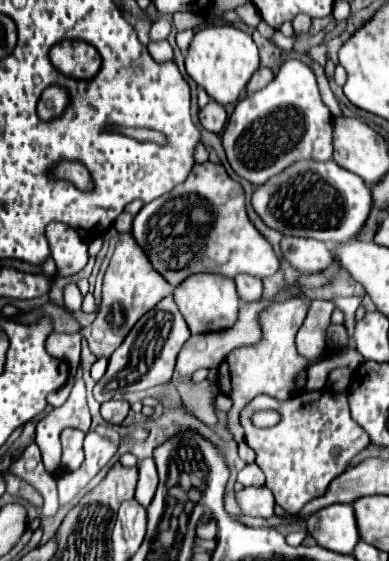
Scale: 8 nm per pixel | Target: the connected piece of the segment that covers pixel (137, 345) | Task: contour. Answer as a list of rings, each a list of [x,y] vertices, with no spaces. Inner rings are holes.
[[[168,295],[140,318],[124,339],[124,343],[112,353],[104,377],[94,385],[94,399],[98,403],[104,403],[114,399],[114,395],[124,395],[130,391],[146,391],[154,385],[168,383],[174,373],[176,355],[188,337],[190,337],[188,325],[180,315],[174,297]],[[153,327],[171,327],[171,330],[150,331]]]

